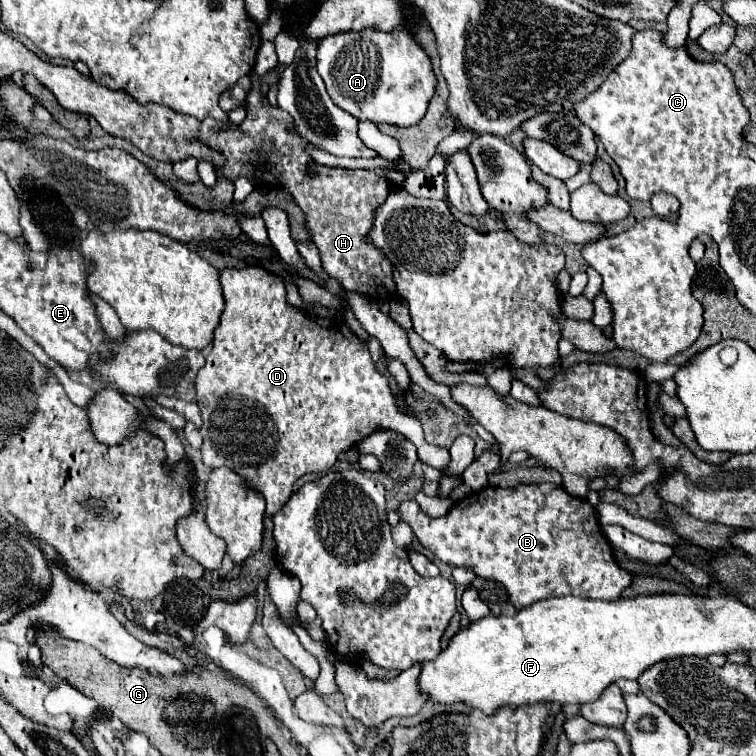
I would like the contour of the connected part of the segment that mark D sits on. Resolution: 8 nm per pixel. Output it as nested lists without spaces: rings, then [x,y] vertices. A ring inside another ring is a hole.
[[[250,265],[250,267],[224,267],[220,269],[220,285],[222,285],[222,293],[224,293],[224,311],[222,311],[222,317],[220,317],[220,323],[214,331],[214,341],[212,341],[212,351],[210,355],[206,357],[206,365],[198,371],[196,375],[196,403],[200,407],[200,415],[202,415],[202,427],[200,427],[200,435],[204,439],[204,445],[202,445],[202,459],[208,467],[230,467],[234,473],[238,473],[244,483],[262,493],[264,501],[266,501],[266,515],[268,517],[274,517],[284,505],[286,505],[286,499],[290,499],[292,495],[292,489],[294,489],[294,483],[306,475],[306,473],[324,473],[328,471],[338,455],[346,449],[350,449],[352,445],[360,443],[362,439],[366,439],[368,435],[372,435],[374,431],[382,431],[382,429],[394,429],[402,435],[406,435],[418,449],[420,453],[420,461],[436,467],[436,469],[442,469],[446,463],[448,463],[448,451],[444,447],[434,447],[434,445],[428,445],[424,441],[424,433],[422,433],[422,425],[420,421],[412,415],[406,415],[400,411],[400,407],[396,407],[396,397],[390,389],[390,383],[388,383],[388,377],[382,375],[376,367],[374,367],[374,359],[370,355],[370,349],[366,347],[366,343],[362,343],[350,329],[348,325],[338,319],[322,319],[322,317],[314,317],[310,315],[308,311],[304,309],[296,309],[288,303],[288,297],[286,297],[286,285],[282,283],[282,279],[278,279],[278,275],[266,271],[264,267],[260,265]]]

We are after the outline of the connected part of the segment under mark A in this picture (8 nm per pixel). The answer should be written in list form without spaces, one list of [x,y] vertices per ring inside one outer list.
[[[396,27],[390,33],[344,31],[328,35],[318,43],[316,57],[318,73],[322,75],[332,101],[360,121],[410,127],[424,117],[436,91],[430,57],[404,27]]]

